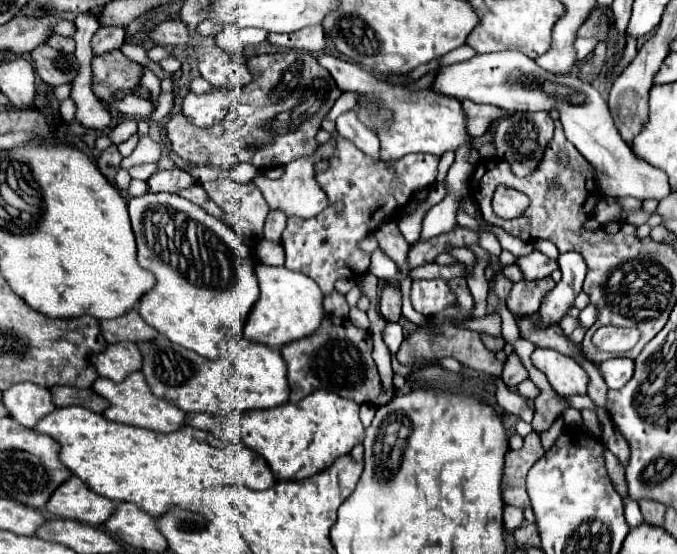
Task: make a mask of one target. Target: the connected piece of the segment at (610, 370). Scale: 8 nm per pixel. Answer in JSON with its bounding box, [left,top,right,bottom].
[599,357,635,389]

